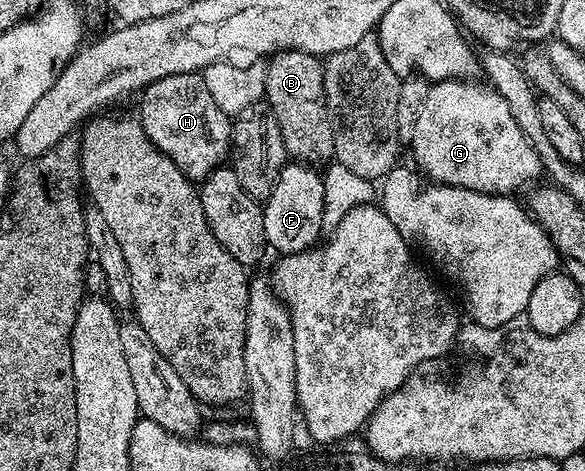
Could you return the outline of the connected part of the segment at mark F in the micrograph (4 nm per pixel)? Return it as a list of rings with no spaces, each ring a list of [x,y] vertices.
[[[306,163],[284,165],[273,191],[261,206],[264,217],[264,239],[272,250],[276,249],[276,254],[300,253],[312,248],[324,232],[325,187],[320,170]]]

